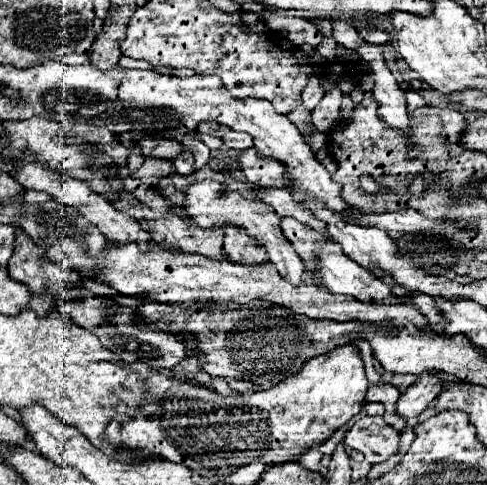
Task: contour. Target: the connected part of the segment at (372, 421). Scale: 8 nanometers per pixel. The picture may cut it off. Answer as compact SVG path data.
M361 417L343 441L347 447L365 455L371 465L383 463L399 453L399 431L389 427L383 417Z

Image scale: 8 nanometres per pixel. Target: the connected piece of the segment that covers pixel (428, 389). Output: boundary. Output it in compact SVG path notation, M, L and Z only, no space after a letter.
M423 375L415 385L411 385L397 401L397 415L403 419L411 419L421 415L427 405L439 395L443 389L441 383L437 383L437 377L433 375Z

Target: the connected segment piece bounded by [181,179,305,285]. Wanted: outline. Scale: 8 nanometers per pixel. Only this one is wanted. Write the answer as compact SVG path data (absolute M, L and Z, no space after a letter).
M201 179L201 181L191 181L187 185L187 189L183 191L185 199L183 199L183 209L187 211L187 215L203 229L209 227L221 227L221 225L233 225L243 229L249 237L255 239L257 245L265 247L269 253L269 261L277 267L279 275L283 279L287 279L291 285L303 285L303 273L305 273L305 265L299 259L299 255L295 253L293 245L283 237L281 227L279 227L279 215L273 211L271 205L261 203L261 201L251 201L245 199L243 195L239 195L237 191L229 189L227 185L213 181L213 179Z

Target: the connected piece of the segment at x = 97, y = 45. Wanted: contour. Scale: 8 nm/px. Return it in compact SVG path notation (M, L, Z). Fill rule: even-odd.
M105 25L103 27L103 33L95 39L93 47L91 47L91 65L99 67L101 71L107 71L111 67L117 65L119 57L121 57L121 41L123 41L123 25Z

